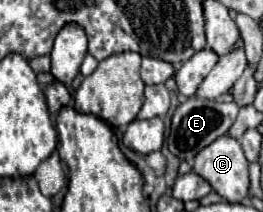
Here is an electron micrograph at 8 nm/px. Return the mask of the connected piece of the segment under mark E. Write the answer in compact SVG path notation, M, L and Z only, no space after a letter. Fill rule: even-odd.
M191 97L189 101L181 103L173 113L171 135L169 135L169 151L173 155L177 155L179 159L191 161L203 147L207 147L217 137L221 137L221 135L225 135L229 131L229 127L233 125L237 113L239 113L239 107L233 101L223 103L223 101L209 101L209 99Z

